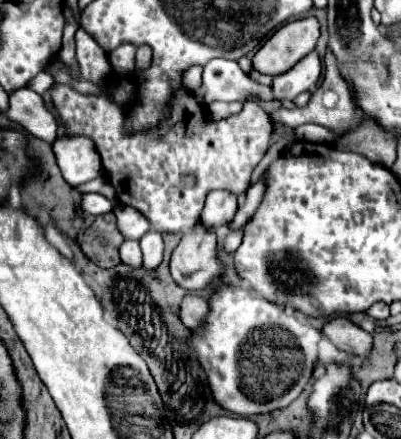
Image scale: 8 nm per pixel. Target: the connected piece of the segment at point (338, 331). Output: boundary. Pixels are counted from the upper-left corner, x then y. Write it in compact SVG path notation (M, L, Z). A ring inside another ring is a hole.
M343 315L329 317L323 325L323 335L329 337L339 351L349 355L365 355L365 351L371 349L371 335Z

